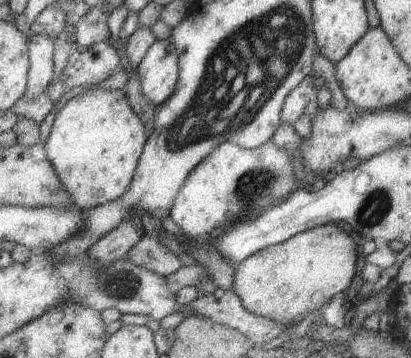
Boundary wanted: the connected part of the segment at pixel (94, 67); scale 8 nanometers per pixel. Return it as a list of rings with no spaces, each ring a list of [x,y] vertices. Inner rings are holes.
[[[105,41],[94,43],[91,47],[75,46],[63,71],[57,77],[52,77],[47,89],[50,100],[55,103],[60,95],[73,87],[81,87],[84,90],[99,86],[101,81],[119,68],[120,61],[115,48]]]

